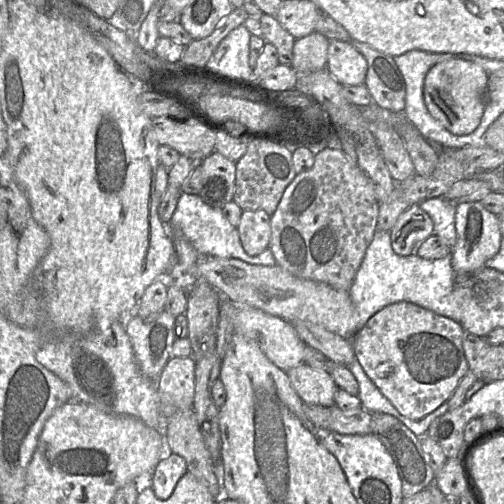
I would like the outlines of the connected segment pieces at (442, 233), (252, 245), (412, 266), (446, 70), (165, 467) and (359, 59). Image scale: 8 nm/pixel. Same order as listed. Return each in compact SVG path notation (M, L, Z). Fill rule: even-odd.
M436 197L425 200L419 204L432 219L434 234L436 234L444 244L452 249L457 241L455 228L456 206L444 197Z
M263 210L242 211L237 231L244 251L249 256L259 255L269 248L270 215Z
M376 230L349 289L357 314L357 331L375 313L397 302L409 302L460 323L461 310L453 297L455 272L451 261L451 254L436 260L426 260L417 254L400 256L392 249L390 232Z
M450 59L435 64L426 74L423 99L429 113L449 132L466 135L481 122L486 107L489 74L478 64L465 59Z
M171 453L157 464L153 472L152 489L158 499L171 496L180 478L188 471L185 460L176 453Z
M330 40L326 69L341 85L362 85L366 78L367 61L351 43Z

